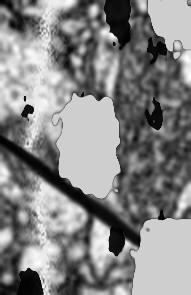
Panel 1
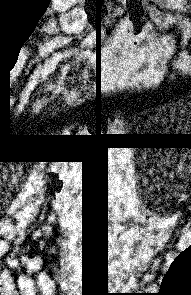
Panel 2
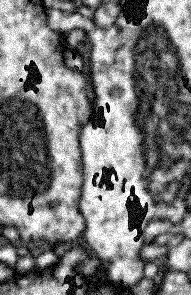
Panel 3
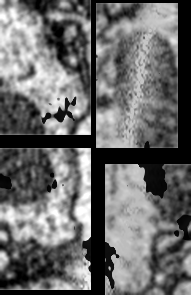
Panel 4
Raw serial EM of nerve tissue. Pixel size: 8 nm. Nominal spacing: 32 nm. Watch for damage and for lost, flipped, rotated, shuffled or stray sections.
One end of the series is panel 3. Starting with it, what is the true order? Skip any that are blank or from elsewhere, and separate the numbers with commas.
3, 4, 2, 1

